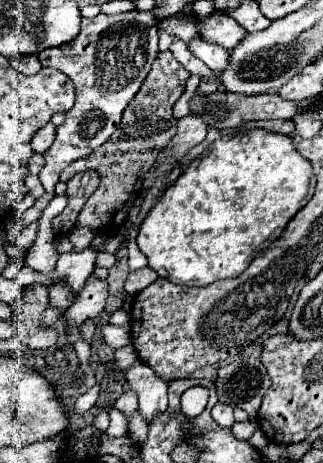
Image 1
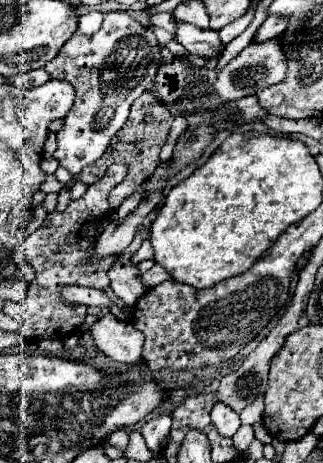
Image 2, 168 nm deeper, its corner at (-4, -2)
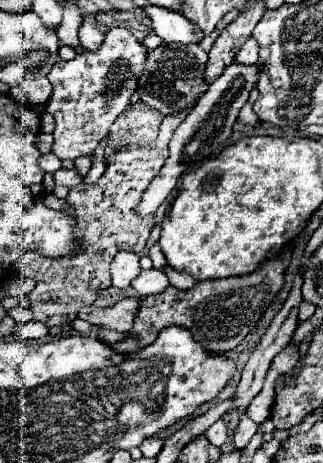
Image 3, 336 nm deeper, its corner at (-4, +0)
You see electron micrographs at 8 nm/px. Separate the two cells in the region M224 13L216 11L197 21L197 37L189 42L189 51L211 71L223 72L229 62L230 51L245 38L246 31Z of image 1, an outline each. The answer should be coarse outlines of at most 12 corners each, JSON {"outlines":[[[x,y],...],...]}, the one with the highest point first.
{"outlines":[[[214,11],[197,21],[200,38],[233,51],[246,31]],[[193,38],[191,54],[211,71],[223,72],[230,51],[224,46]]]}

